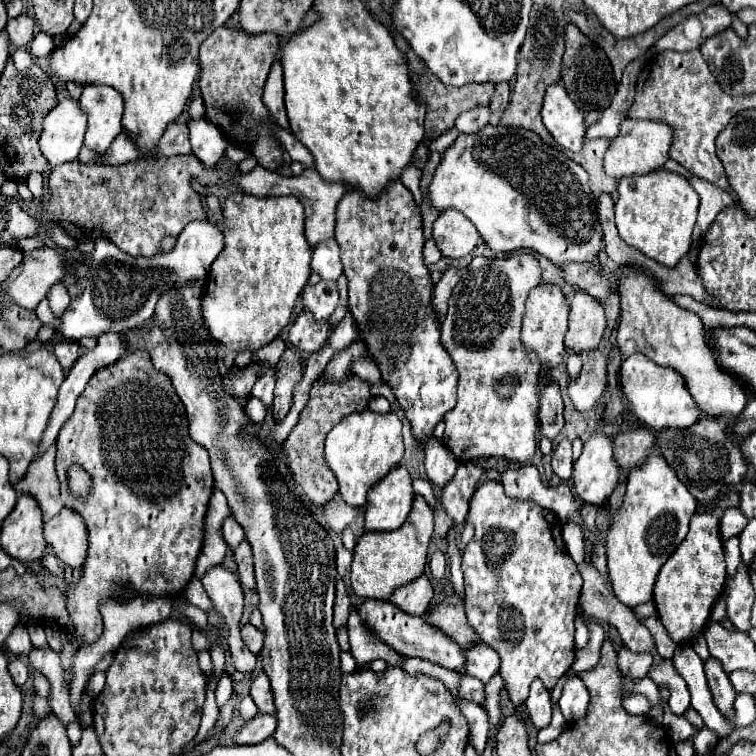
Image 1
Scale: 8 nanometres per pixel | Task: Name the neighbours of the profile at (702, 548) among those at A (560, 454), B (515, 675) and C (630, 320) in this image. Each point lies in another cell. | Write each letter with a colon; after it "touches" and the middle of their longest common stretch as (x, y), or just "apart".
A: apart
B: apart
C: apart

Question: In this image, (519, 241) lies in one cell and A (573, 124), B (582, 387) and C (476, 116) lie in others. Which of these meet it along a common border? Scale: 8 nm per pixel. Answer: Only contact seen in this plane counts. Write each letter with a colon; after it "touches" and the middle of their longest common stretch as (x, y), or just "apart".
A: touches (560, 147)
B: apart
C: touches (475, 132)

